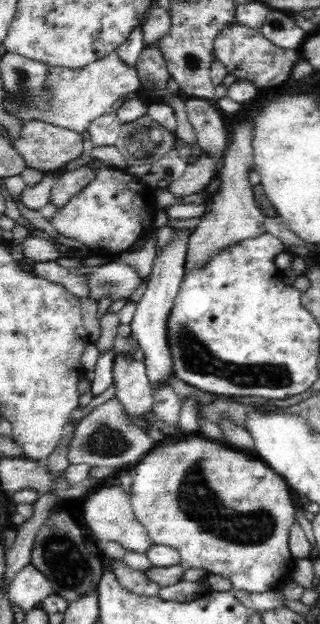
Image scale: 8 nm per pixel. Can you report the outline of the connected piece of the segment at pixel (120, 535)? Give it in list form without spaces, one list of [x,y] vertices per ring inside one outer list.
[[[117,475],[108,477],[105,483],[90,492],[80,505],[83,508],[84,524],[92,530],[99,543],[114,541],[120,543],[126,551],[133,550],[135,553],[142,554],[145,554],[149,547],[154,545],[150,544],[150,538],[144,530],[144,525],[136,520],[129,494],[122,488]]]

